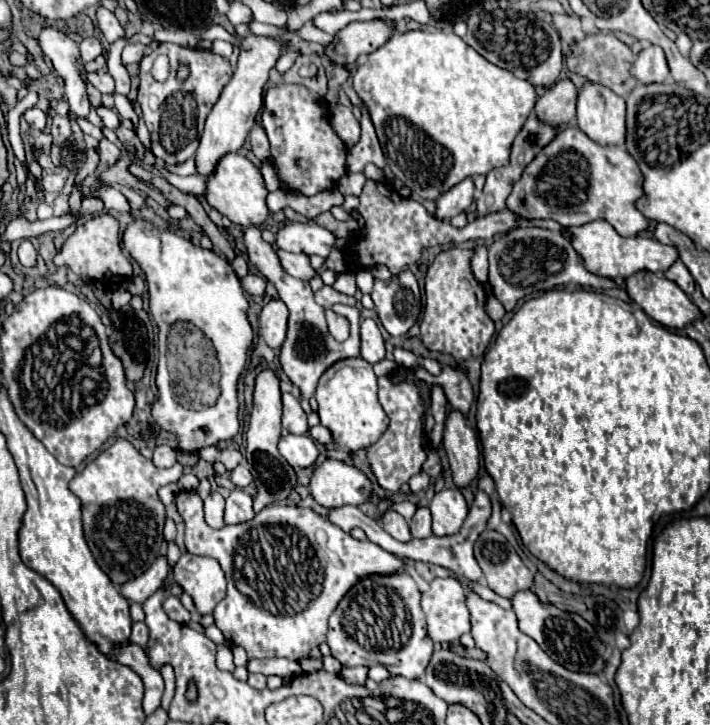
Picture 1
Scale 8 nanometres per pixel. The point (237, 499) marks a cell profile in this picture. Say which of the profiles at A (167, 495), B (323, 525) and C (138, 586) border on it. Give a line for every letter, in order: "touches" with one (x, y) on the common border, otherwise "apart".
A: apart
B: touches (242, 522)
C: apart

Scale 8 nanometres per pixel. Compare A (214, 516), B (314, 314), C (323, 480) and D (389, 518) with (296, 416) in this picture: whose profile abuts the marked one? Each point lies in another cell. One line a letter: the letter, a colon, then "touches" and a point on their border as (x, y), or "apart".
A: apart
B: touches (302, 405)
C: apart
D: apart

